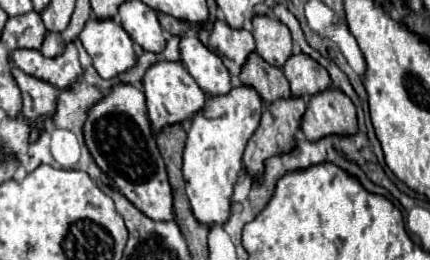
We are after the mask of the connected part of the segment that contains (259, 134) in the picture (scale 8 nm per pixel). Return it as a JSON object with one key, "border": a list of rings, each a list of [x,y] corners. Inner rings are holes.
{"border":[[[288,97],[288,99],[276,99],[274,103],[264,105],[260,125],[254,131],[254,135],[248,139],[248,145],[244,151],[244,167],[254,175],[256,181],[260,181],[260,177],[262,177],[264,159],[290,151],[290,147],[294,147],[294,135],[300,129],[302,115],[306,111],[306,101],[308,101],[306,97]]]}

